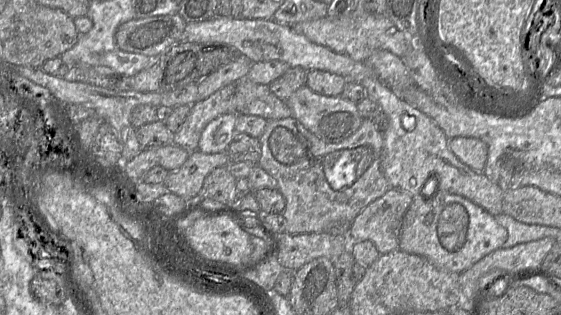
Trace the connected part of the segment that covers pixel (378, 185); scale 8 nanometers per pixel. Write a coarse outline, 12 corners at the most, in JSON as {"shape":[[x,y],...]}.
{"shape":[[370,118],[338,143],[267,120],[257,165],[286,233],[352,223],[390,189]]}

